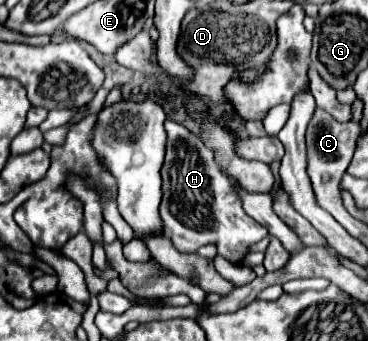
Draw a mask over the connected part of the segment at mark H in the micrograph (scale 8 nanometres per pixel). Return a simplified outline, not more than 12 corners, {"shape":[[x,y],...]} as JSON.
{"shape":[[166,120],[160,218],[174,246],[240,264],[266,228],[196,134]]}

